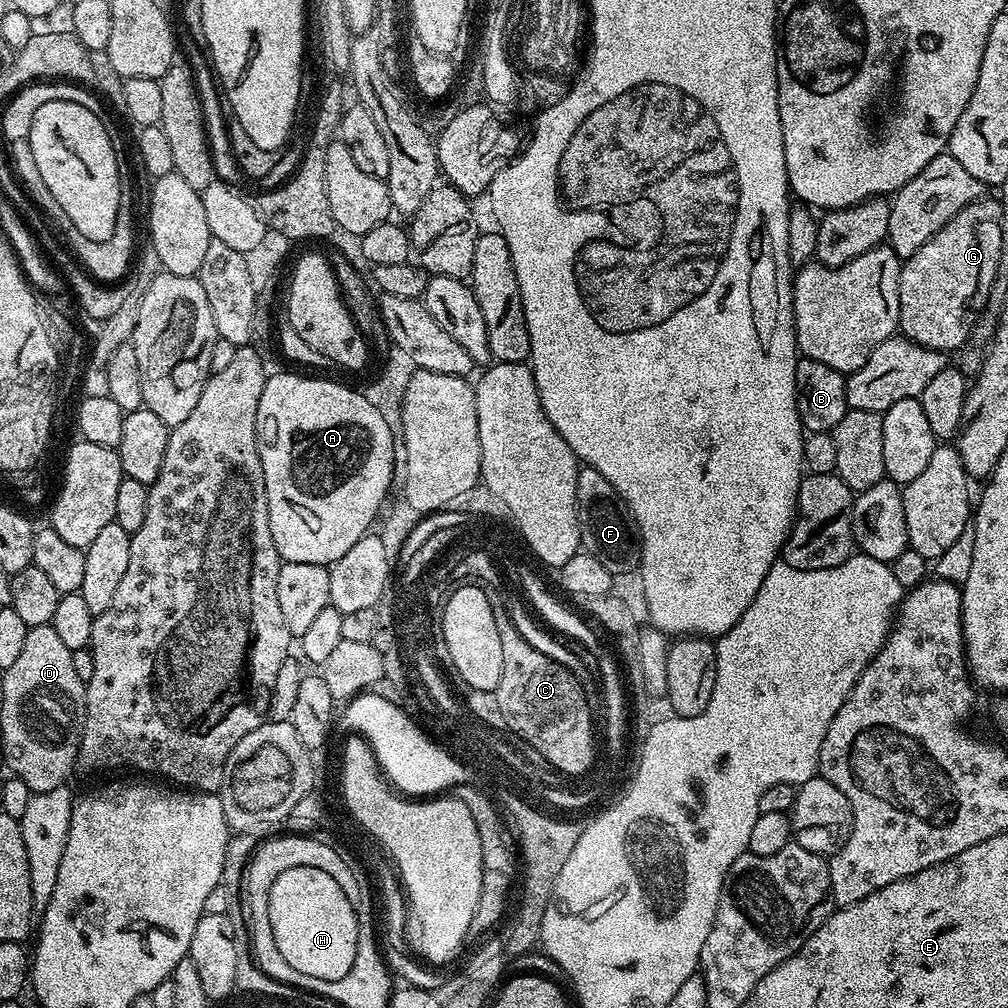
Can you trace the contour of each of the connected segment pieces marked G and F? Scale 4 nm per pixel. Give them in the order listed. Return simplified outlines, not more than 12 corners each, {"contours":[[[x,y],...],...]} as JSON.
{"contours":[[[999,199],[967,204],[900,266],[899,331],[971,341],[1002,254]],[[581,467],[581,549],[613,577],[640,566],[640,527],[618,490]]]}

